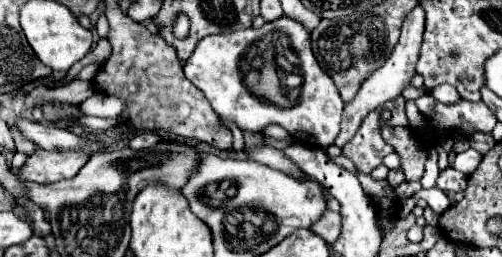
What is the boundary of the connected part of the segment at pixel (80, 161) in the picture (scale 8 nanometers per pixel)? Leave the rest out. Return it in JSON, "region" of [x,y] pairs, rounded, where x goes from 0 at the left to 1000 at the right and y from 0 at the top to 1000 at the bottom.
{"region":[[[74,580],[62,611],[54,611],[38,681],[46,704],[66,712],[106,712],[122,696],[141,696],[157,658],[173,634],[173,595],[157,588],[86,588]]]}

